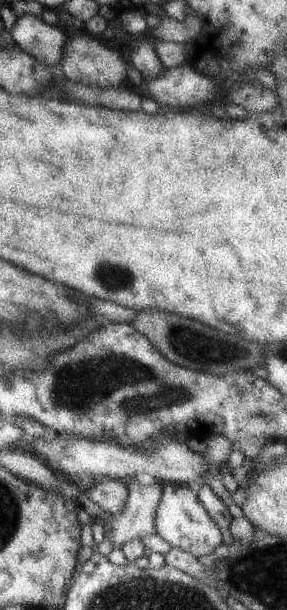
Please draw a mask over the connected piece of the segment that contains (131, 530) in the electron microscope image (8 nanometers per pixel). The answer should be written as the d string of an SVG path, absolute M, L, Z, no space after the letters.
M133 479L127 486L128 497L122 513L113 515L112 537L114 549L122 549L127 541L156 534L155 513L162 499L162 484L146 485Z

